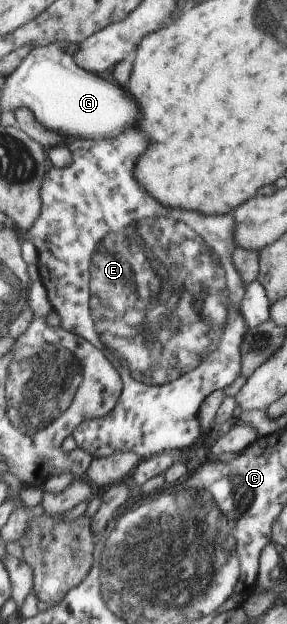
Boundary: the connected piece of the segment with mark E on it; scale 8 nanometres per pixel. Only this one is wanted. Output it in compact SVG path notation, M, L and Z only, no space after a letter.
M127 130L127 134L121 134L119 138L101 138L101 140L77 138L66 143L73 154L72 162L65 167L49 166L40 189L42 210L35 223L27 230L25 240L30 241L37 248L38 279L47 290L51 307L61 317L61 328L77 334L101 351L119 372L123 382L122 396L114 410L102 418L84 421L71 435L77 447L93 458L107 457L119 452L135 452L141 459L149 459L164 451L178 454L184 448L187 450L193 447L204 434L198 420L198 413L205 398L215 390L227 388L241 374L241 344L250 328L241 314L241 300L246 294L246 285L232 260L233 251L237 247L234 240L235 220L231 214L205 216L205 214L189 212L181 208L167 208L159 204L155 198L151 198L151 194L143 190L143 186L139 186L139 182L135 180L137 158L151 146L149 136L141 130Z

